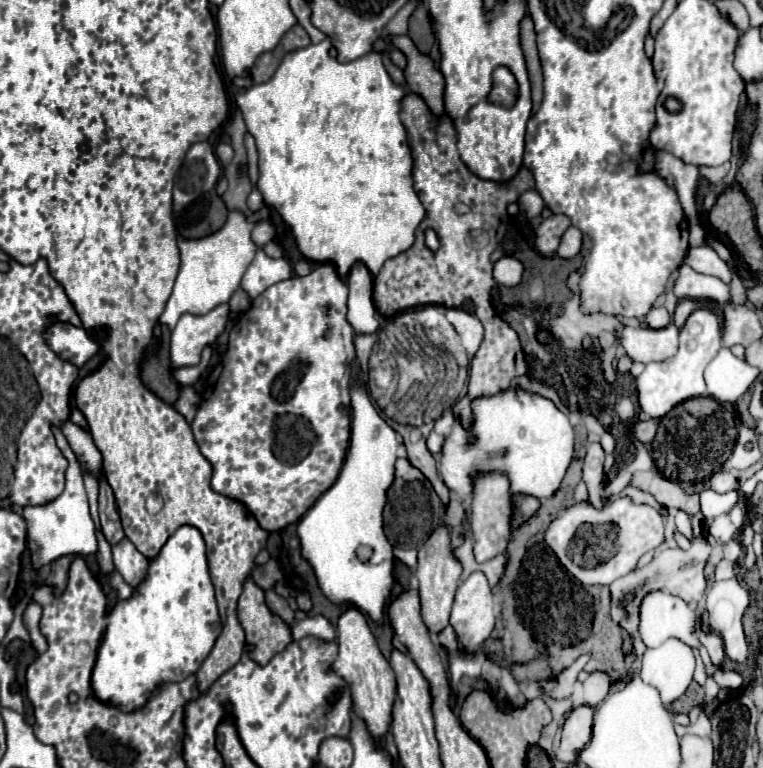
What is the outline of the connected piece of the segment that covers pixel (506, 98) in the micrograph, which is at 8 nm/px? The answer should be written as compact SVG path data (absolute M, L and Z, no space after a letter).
M498 66L492 74L492 90L488 100L506 108L512 108L518 98L518 84L514 74L506 66Z

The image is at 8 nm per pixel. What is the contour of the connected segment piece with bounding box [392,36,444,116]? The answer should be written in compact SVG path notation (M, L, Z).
M394 36L392 44L398 50L402 50L408 58L406 70L403 70L406 82L408 82L408 90L420 94L426 100L426 104L430 106L430 110L440 116L444 110L444 76L442 76L442 72L434 66L430 56L418 52L418 48L410 40L410 36Z

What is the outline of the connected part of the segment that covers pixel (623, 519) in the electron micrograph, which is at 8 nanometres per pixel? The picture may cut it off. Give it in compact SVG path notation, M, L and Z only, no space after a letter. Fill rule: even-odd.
M628 496L607 500L600 510L588 500L580 500L558 512L558 516L548 526L544 540L554 550L564 568L582 584L608 586L612 580L634 570L638 560L648 550L654 550L662 544L664 520L658 510L648 504L634 504Z

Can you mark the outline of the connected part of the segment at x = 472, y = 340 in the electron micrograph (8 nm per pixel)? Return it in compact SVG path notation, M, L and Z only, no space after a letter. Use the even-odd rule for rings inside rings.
M448 308L446 310L446 318L448 322L456 328L456 332L462 338L462 346L468 352L468 358L472 358L476 354L476 350L480 348L482 342L482 324L476 316L460 310L460 308Z

